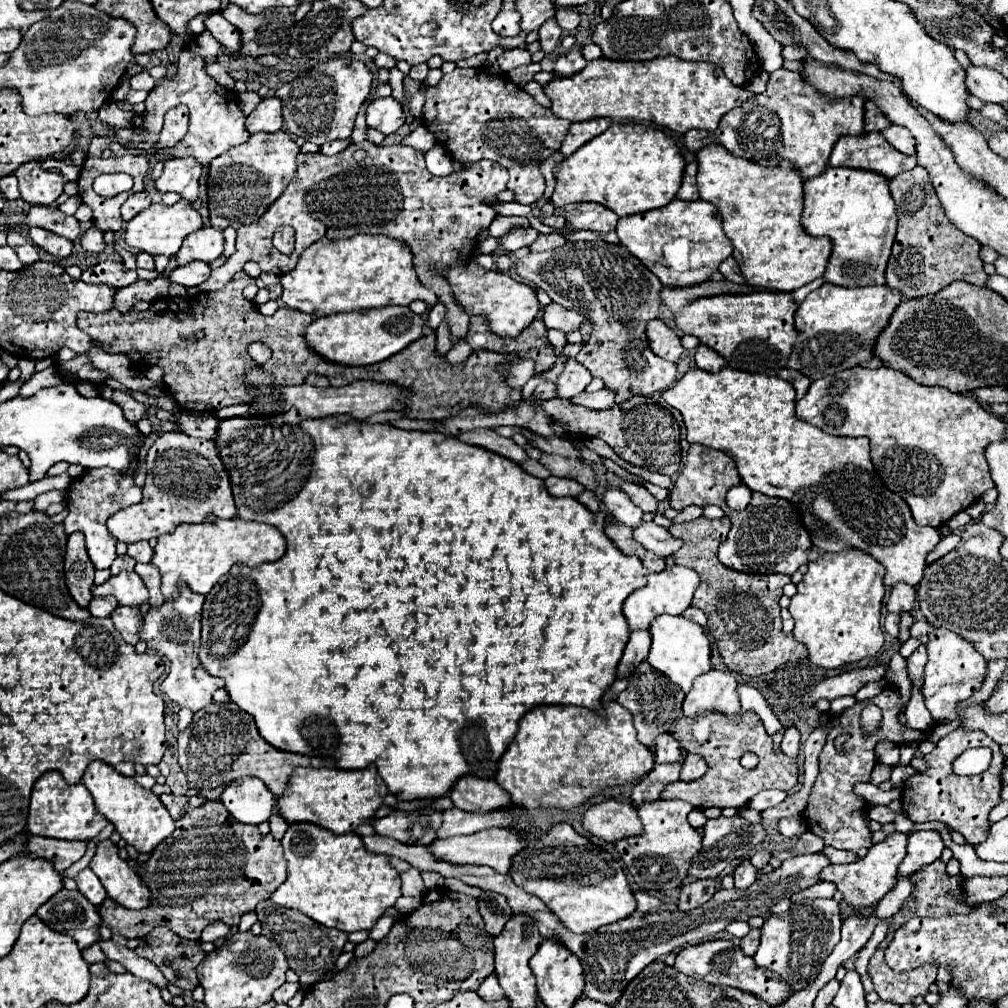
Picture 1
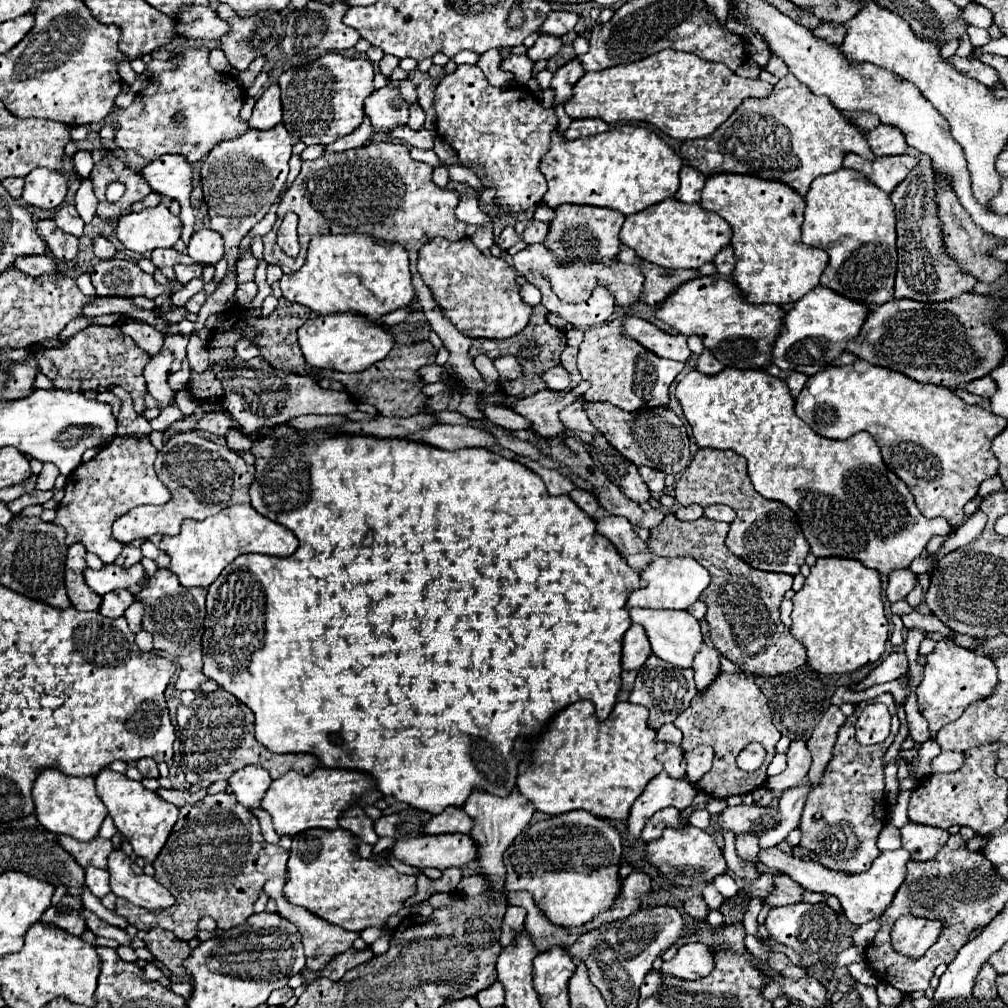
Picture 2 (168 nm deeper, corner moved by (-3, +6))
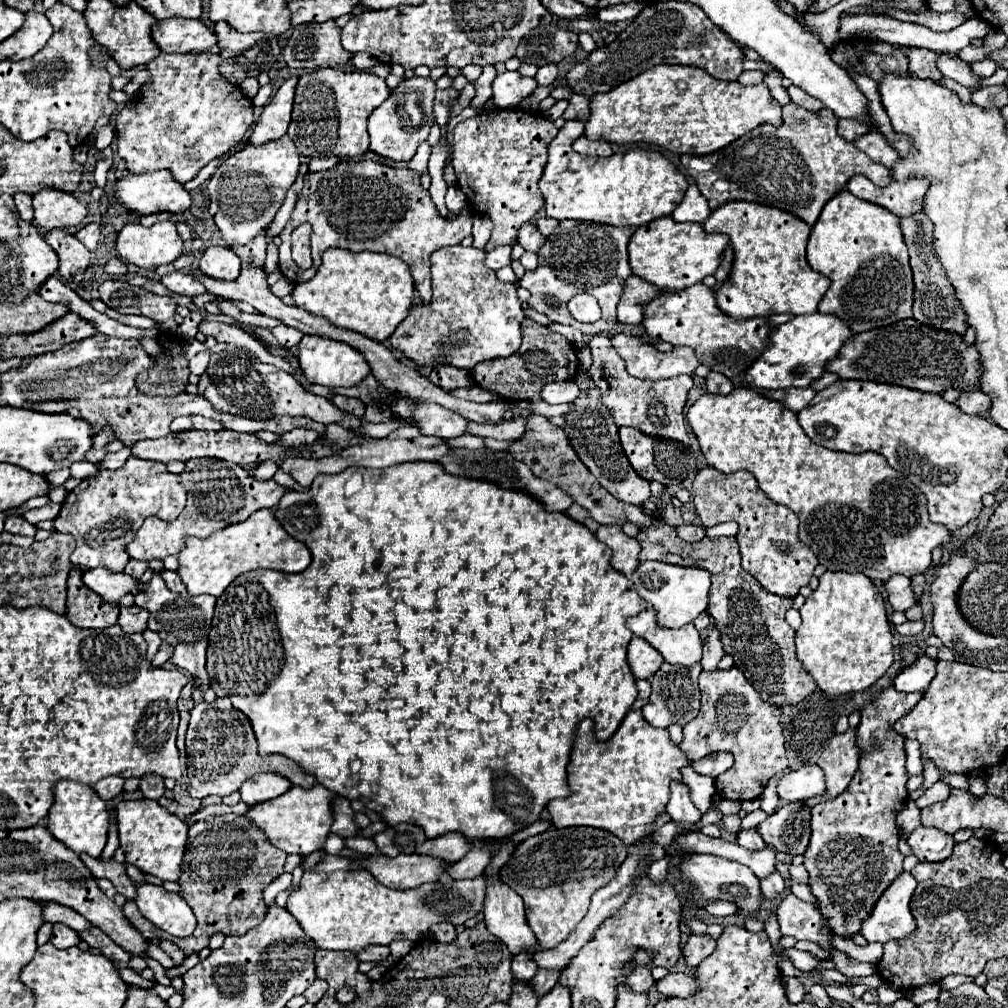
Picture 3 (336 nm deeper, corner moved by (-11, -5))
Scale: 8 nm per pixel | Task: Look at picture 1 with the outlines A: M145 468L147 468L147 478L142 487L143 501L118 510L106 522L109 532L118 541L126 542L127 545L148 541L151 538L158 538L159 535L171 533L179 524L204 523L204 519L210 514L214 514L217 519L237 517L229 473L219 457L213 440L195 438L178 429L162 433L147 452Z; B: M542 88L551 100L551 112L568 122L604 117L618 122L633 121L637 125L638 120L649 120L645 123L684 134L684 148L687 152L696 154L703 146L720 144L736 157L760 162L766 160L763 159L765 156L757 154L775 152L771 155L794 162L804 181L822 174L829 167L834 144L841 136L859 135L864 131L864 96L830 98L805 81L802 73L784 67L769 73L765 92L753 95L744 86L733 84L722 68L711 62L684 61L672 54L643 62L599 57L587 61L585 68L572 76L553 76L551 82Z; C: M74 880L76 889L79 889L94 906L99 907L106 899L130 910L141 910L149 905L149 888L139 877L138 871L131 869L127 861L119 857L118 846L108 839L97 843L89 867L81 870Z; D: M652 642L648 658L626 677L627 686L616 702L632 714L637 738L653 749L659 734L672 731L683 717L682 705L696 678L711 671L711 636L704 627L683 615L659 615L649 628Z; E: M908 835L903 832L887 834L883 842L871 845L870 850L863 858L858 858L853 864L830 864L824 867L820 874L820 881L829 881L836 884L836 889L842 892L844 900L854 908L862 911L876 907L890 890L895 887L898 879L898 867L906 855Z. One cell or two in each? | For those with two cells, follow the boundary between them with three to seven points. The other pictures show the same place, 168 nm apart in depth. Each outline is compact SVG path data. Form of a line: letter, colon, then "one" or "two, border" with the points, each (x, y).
A: one
B: two, border (754, 95), (739, 106), (728, 111), (713, 130), (692, 128), (684, 134)
C: two, border (88, 868), (96, 875), (108, 898)
D: two, border (645, 661), (648, 661), (656, 669), (664, 673), (685, 694)
E: one

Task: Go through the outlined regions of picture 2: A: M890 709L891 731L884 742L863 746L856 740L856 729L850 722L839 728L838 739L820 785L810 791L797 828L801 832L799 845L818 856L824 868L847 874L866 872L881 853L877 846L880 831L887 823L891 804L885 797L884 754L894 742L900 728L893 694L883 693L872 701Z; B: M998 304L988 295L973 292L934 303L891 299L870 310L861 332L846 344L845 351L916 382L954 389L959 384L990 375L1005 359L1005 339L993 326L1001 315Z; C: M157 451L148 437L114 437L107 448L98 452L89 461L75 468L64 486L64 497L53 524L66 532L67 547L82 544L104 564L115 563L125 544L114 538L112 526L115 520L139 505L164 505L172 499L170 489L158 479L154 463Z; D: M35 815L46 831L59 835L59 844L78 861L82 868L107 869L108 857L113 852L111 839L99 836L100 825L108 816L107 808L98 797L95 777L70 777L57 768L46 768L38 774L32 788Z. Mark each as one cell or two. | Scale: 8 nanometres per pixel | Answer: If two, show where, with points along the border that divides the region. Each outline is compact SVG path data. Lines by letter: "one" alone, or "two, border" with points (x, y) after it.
A: one
B: one
C: one
D: two, border (59, 835), (71, 835), (82, 841), (87, 841), (98, 835)

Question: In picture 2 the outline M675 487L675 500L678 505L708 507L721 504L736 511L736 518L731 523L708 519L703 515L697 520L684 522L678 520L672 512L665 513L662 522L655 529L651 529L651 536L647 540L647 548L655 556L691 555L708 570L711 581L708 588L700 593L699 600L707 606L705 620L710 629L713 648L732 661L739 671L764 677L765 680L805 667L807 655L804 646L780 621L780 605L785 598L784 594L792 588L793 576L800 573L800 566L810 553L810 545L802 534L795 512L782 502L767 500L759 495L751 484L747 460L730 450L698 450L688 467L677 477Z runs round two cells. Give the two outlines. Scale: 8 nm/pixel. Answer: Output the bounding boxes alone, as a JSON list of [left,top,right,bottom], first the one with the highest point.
[[675,449,810,577],[647,513,807,680]]

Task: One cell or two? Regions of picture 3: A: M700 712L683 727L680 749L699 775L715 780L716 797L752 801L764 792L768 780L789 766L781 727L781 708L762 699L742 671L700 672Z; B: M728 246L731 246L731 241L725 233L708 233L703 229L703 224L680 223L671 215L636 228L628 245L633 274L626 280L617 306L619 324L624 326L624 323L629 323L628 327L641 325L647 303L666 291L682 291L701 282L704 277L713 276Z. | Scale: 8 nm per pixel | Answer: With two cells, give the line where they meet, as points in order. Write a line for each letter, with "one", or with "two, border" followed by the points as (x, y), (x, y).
A: two, border (691, 762), (711, 752), (727, 751), (732, 756), (733, 763), (715, 780)
B: two, border (633, 274), (637, 274), (665, 291)

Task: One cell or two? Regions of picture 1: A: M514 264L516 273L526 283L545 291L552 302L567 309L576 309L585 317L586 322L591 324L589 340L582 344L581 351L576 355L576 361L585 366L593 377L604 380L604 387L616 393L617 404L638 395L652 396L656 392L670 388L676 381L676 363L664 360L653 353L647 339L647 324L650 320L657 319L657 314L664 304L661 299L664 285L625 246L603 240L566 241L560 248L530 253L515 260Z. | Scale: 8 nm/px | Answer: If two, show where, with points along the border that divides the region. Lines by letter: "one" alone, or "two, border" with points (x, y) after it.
A: one

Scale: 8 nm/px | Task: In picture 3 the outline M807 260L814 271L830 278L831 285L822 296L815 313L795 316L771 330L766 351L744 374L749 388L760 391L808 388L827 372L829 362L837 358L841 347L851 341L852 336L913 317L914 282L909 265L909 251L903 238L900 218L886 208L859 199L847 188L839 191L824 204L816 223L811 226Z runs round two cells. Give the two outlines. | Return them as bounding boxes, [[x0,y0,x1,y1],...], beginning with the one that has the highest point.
[[807,188,914,333],[744,311,854,391]]

